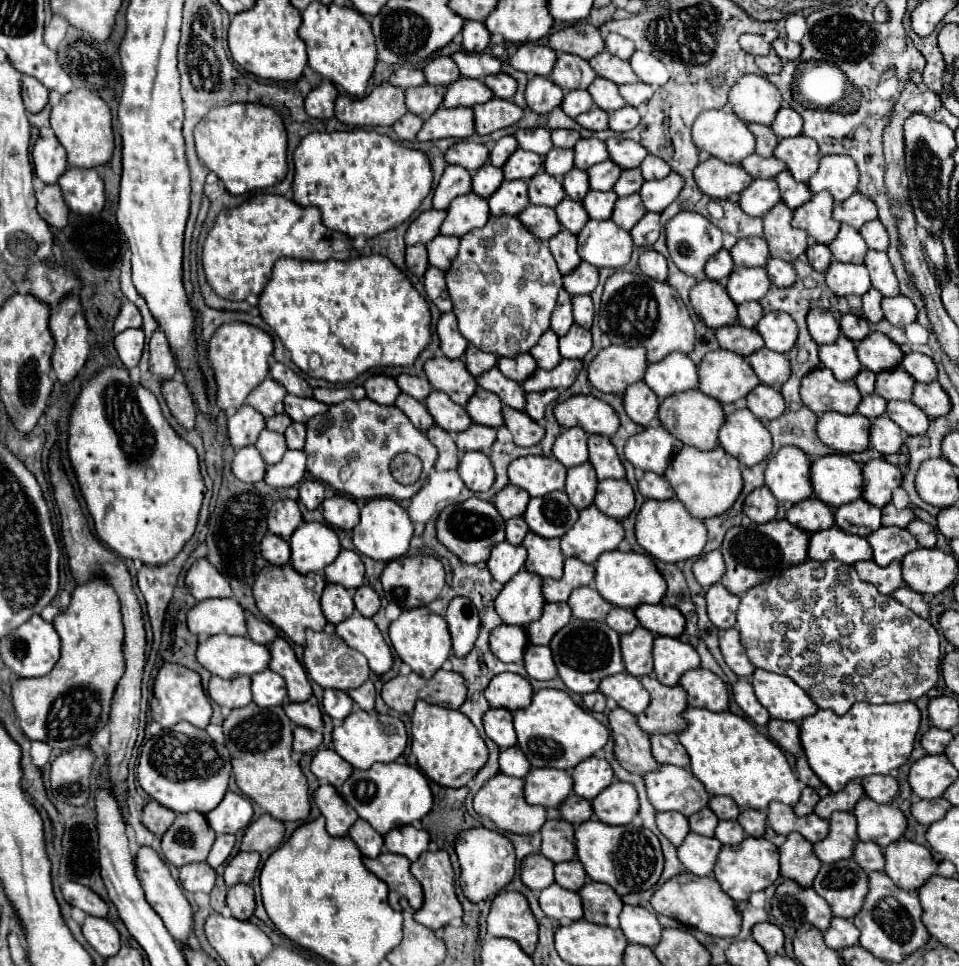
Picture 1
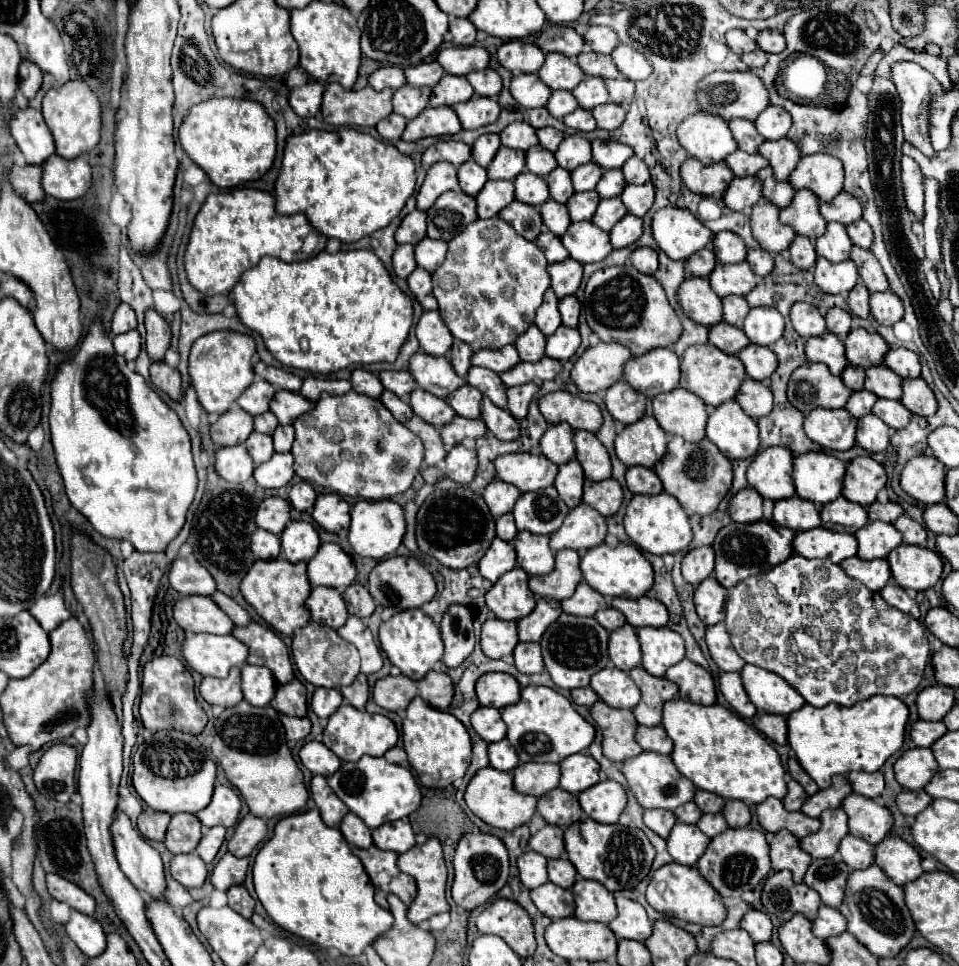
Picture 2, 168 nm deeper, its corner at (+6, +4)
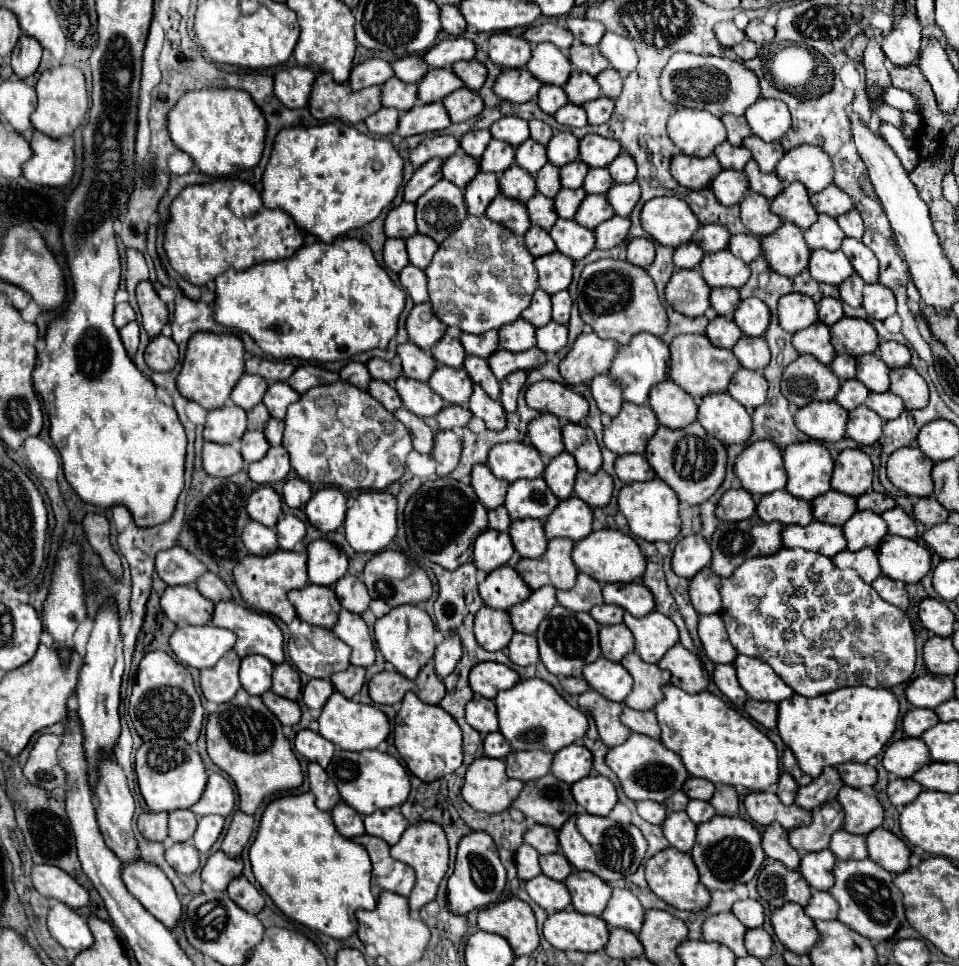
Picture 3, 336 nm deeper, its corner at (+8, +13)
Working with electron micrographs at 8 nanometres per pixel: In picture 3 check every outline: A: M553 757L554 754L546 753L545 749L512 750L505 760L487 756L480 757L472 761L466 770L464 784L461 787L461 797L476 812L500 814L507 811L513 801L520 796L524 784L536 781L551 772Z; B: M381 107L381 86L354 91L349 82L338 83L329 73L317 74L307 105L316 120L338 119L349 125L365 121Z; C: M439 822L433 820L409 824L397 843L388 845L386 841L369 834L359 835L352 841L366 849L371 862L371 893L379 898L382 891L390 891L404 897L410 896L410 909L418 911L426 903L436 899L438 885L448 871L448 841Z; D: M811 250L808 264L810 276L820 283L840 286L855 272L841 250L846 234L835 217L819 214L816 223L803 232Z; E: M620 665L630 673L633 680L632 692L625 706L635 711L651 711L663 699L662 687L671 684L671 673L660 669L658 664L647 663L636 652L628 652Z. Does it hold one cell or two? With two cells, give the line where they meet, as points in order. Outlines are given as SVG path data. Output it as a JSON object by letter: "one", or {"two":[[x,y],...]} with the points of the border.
{"A":{"two":[[505,760],[505,772],[511,778],[516,778],[524,783]]},"B":"one","C":{"two":[[391,845],[390,855],[405,862],[414,872],[414,886],[410,895]]},"D":{"two":[[840,250],[827,250],[821,247],[811,251]]},"E":"one"}

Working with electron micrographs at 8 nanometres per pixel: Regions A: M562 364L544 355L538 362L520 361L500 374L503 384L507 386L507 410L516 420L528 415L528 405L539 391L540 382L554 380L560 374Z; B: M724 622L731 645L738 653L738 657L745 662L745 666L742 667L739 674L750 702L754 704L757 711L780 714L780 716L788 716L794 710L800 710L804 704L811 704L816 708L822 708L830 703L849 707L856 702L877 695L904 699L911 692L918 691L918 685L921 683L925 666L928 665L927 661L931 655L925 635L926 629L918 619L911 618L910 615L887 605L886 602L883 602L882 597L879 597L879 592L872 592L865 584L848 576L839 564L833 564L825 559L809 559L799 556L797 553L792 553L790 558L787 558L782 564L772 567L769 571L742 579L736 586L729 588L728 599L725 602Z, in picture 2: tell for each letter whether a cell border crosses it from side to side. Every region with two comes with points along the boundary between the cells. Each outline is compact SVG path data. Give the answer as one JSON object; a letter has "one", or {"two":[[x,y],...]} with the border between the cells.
{"A":{"two":[[539,383],[528,381],[511,385],[507,388]]},"B":{"two":[[745,663],[752,663],[776,673],[807,703]]}}

